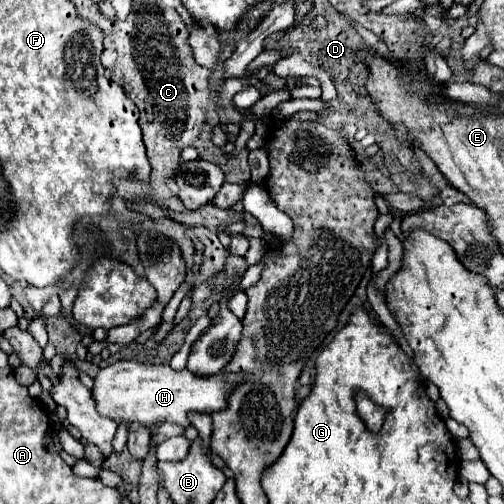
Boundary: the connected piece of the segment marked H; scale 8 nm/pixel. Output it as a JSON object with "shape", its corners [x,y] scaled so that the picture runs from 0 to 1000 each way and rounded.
{"shape":[[[232,716],[192,740],[185,752],[185,792],[200,827],[216,827],[232,843],[304,843],[315,835],[351,839],[359,847],[375,843],[371,819],[427,819],[450,808],[450,784],[458,772],[486,756],[490,744],[423,744],[391,748],[375,732],[343,736],[335,724],[288,724],[272,716]]]}

